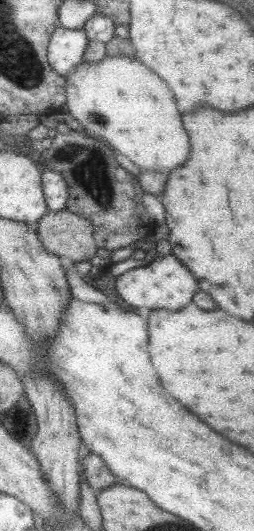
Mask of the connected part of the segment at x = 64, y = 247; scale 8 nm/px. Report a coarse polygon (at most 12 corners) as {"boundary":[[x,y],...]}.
{"boundary":[[68,212],[44,214],[33,229],[46,252],[73,263],[97,248],[93,224]]}

